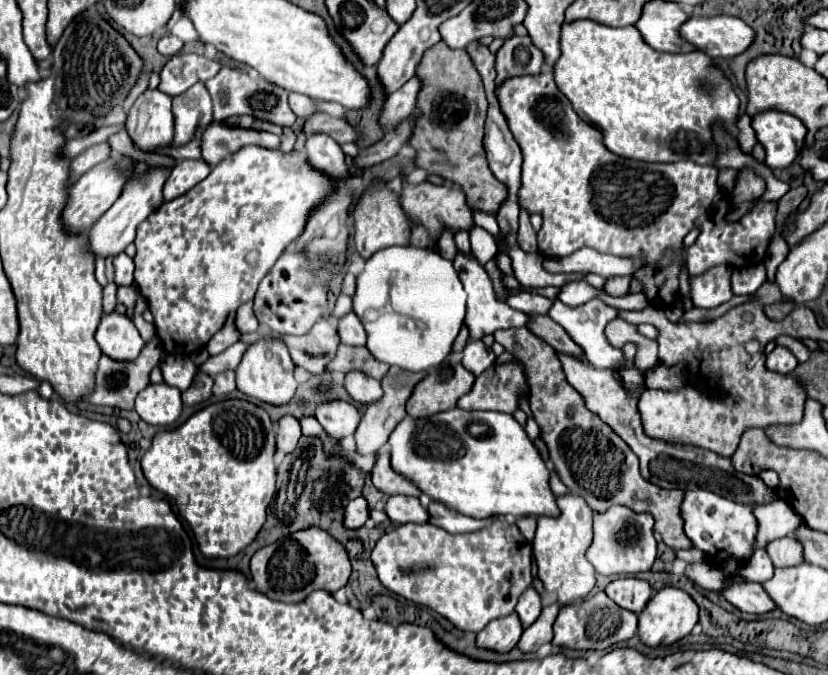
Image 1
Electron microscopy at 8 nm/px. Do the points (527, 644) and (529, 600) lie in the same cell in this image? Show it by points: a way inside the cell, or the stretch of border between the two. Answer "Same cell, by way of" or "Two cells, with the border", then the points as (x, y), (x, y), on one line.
Two cells, with the border (523, 628), (530, 627), (530, 625), (532, 625), (532, 623), (534, 623), (534, 621), (538, 619), (540, 613), (542, 612), (544, 604)

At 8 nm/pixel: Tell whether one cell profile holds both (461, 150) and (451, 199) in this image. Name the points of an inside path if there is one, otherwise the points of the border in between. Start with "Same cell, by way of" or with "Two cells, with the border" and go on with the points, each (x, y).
Two cells, with the border (447, 183), (461, 188), (465, 193), (467, 204), (472, 210)

